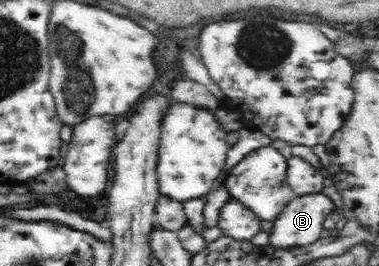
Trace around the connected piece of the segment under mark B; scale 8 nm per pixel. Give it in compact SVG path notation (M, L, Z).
M321 190L297 195L274 220L268 234L270 245L275 248L293 248L293 246L305 246L315 242L322 237L326 218L334 216L335 210L333 200Z

